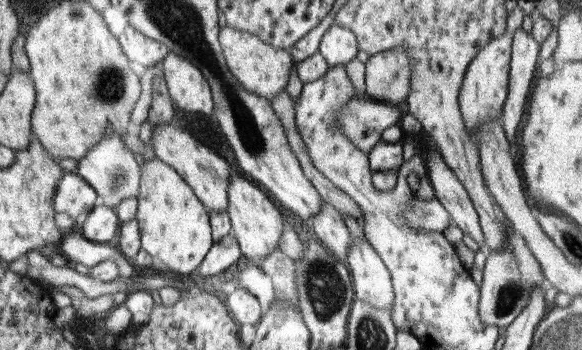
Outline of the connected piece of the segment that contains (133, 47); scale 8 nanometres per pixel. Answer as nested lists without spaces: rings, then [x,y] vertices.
[[[131,26],[125,28],[125,34],[119,36],[119,42],[125,56],[129,56],[133,62],[139,62],[143,66],[161,65],[162,60],[170,51],[161,42],[135,32]]]

